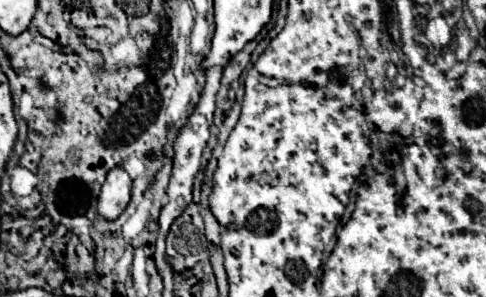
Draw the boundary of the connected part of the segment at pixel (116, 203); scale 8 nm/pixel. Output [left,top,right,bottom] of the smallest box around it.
[98,168,132,220]

